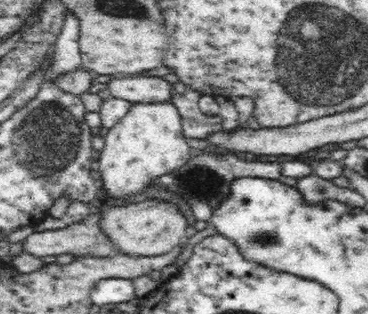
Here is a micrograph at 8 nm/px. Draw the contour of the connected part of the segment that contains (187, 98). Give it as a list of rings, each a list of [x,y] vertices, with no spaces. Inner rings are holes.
[[[191,87],[186,89],[190,89],[190,93],[176,93],[171,98],[172,104],[177,107],[178,114],[181,115],[185,135],[203,139],[208,134],[223,130],[224,117],[206,116],[200,112],[198,100],[204,95],[203,91]]]

